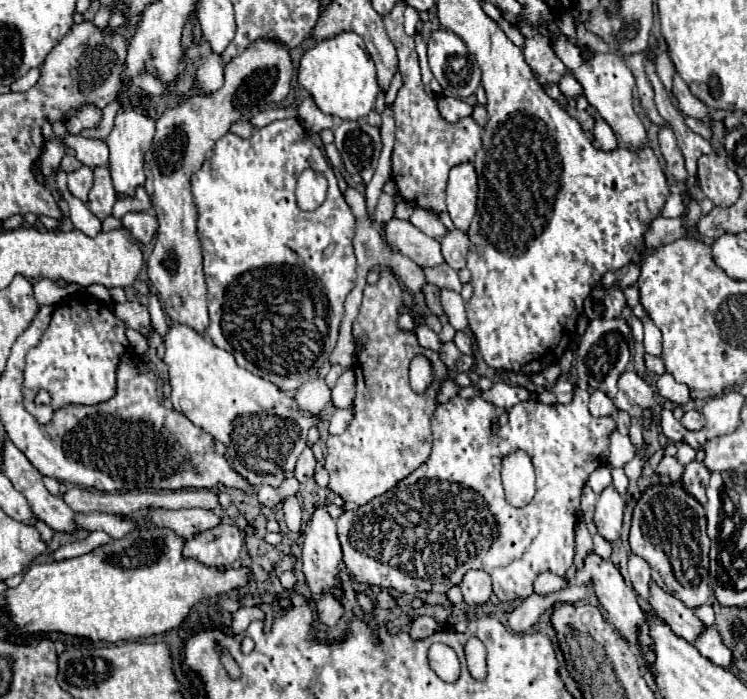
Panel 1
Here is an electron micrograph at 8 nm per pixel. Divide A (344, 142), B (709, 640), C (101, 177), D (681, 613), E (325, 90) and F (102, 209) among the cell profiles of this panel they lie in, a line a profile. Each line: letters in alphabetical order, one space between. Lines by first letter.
A
B
C F
D
E

